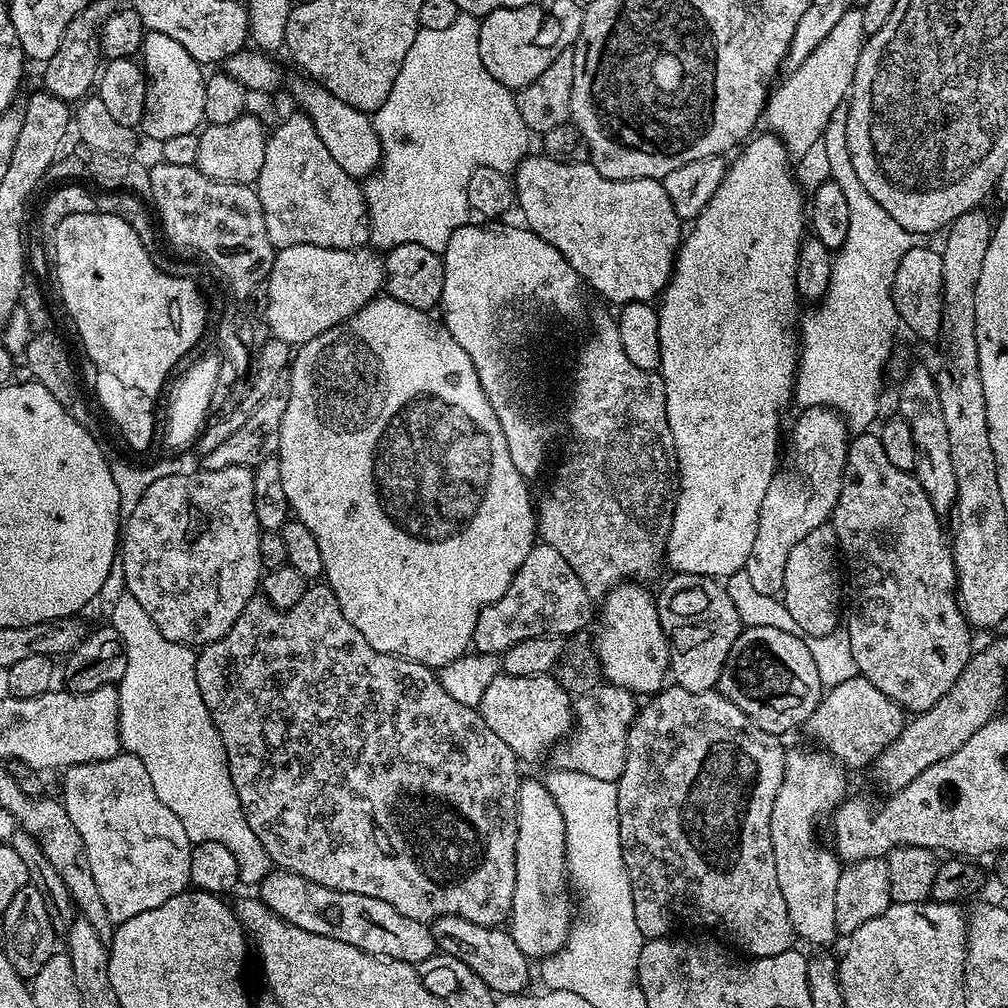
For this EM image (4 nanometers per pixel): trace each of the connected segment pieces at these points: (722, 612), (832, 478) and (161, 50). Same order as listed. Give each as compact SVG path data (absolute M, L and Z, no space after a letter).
M678 572L669 575L660 596L655 597L660 628L668 639L668 662L670 665L670 676L675 687L691 692L710 692L719 685L722 666L734 646L734 642L742 631L740 624L740 612L736 609L734 601L728 597L728 592L723 588L719 579L710 576L699 576L689 572Z
M804 408L792 428L792 445L788 448L788 465L783 465L772 477L766 490L766 498L762 498L762 506L758 506L758 534L754 534L754 546L750 546L750 558L745 562L742 572L752 579L752 584L764 596L779 597L784 591L786 578L786 562L790 550L806 538L810 530L829 523L832 511L838 502L838 494L842 490L842 478L846 466L846 454L850 443L850 429L843 416L830 408Z
M145 31L142 67L148 89L144 103L144 117L140 119L138 125L139 131L143 135L145 132L153 142L174 138L177 134L196 132L205 123L206 72L202 65L193 56L186 54L186 49L180 43L174 42L174 38L169 38L166 34Z

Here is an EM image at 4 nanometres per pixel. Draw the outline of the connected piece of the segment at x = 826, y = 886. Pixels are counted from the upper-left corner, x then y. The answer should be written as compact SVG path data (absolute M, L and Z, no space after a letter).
M816 752L787 753L784 781L770 814L770 842L774 846L778 887L782 890L782 898L786 898L793 933L808 944L828 944L838 936L834 922L834 894L838 894L842 861L831 847L823 848L816 841L816 828L812 823L823 812L831 813L845 799L845 769L835 756Z

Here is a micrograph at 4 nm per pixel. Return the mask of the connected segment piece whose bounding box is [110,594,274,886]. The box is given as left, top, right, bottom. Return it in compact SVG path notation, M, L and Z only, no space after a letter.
M127 594L118 598L118 602L114 602L110 609L110 616L110 627L118 630L126 654L126 674L118 685L120 742L123 751L138 757L142 766L146 766L146 774L150 774L150 782L154 785L154 794L158 794L158 798L162 798L162 802L166 802L166 806L178 814L178 822L182 822L182 827L186 829L186 838L190 838L193 844L207 840L222 842L222 846L234 854L234 862L238 862L240 884L258 886L266 874L273 871L274 865L262 842L258 842L258 834L254 834L254 830L250 830L250 822L246 822L246 814L228 769L228 752L206 710L206 702L202 702L196 681L197 653L187 644L166 638L166 634L154 626L154 618L142 610L138 598Z

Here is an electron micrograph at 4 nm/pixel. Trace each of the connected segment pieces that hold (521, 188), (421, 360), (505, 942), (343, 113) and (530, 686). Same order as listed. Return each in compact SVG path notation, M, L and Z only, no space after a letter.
M529 154L521 160L520 165L514 173L514 200L518 205L518 212L524 215L523 223L532 231L538 233L550 246L554 246L566 258L566 262L580 275L581 281L588 284L604 300L613 300L616 306L625 304L638 304L641 302L652 302L663 292L672 276L672 266L676 263L676 249L680 247L682 239L682 221L679 214L674 210L670 198L666 194L663 183L659 180L611 180L592 167L591 163L567 164L566 162L554 162L543 154Z
M384 294L375 300L371 300L362 310L358 310L350 318L346 318L338 326L318 334L318 338L310 338L310 342L299 345L295 349L294 355L290 361L290 371L287 373L290 382L290 402L286 402L286 414L282 417L282 434L280 435L280 465L282 466L282 486L286 490L288 507L294 513L295 519L302 521L310 534L318 538L318 551L322 554L322 566L324 567L323 579L329 588L338 598L342 606L342 614L354 626L354 630L361 632L374 646L374 650L379 652L389 652L391 656L405 656L407 660L416 660L419 664L426 664L433 670L438 670L446 662L454 658L465 655L469 651L474 634L474 622L478 622L478 614L502 594L506 594L506 586L514 578L518 566L522 566L522 561L526 554L530 554L534 541L538 536L538 525L536 523L536 513L534 511L534 496L528 493L529 481L514 467L514 461L510 458L510 450L506 450L506 434L502 434L502 426L498 422L498 414L494 414L494 406L490 406L490 398L486 398L486 390L482 390L482 382L478 382L478 374L474 370L474 362L470 362L470 354L454 342L454 334L444 327L439 319L436 320L432 314L418 310L414 306L406 306L406 302L398 302L394 297Z
M439 916L431 921L430 929L437 949L445 956L458 958L458 962L466 962L466 966L470 966L494 994L514 996L527 989L524 987L528 984L530 960L518 950L518 942L514 942L511 931L500 926L483 928L457 916Z
M303 75L287 77L286 88L292 91L292 96L297 100L304 115L310 118L318 138L326 145L326 150L330 150L330 158L346 170L346 174L357 178L367 178L372 175L380 166L380 139L372 125L372 116L366 112L359 112L357 108L346 106L342 98L334 98L320 84L305 78Z
M501 674L486 686L478 711L486 726L514 750L517 758L536 760L543 752L544 755L551 753L554 745L571 733L574 727L574 704L571 702L569 694L552 674L530 678Z

